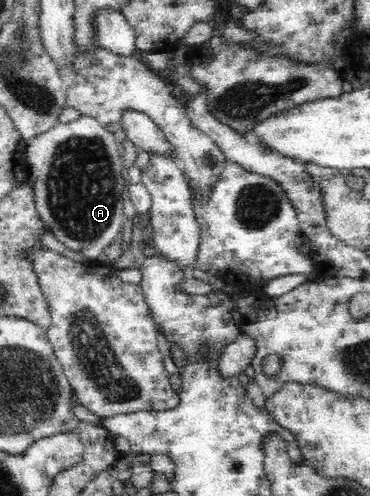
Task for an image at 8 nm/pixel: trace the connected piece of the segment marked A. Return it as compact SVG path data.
M80 115L74 121L58 122L54 127L30 135L27 139L27 160L36 186L36 208L51 233L71 250L82 252L90 259L99 259L100 253L121 237L127 184L120 171L123 168L121 145L95 117Z

